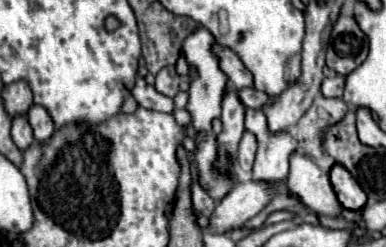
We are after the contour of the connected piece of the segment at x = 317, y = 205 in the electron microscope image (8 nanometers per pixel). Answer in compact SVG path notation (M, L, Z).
M300 148L290 156L288 190L316 214L336 216L342 210L330 184L328 172L322 170L318 162Z

